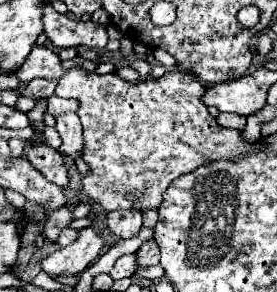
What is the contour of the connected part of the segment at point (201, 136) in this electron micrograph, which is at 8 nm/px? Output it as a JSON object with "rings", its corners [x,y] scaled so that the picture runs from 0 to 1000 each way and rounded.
{"rings":[[[119,161],[76,243],[61,243],[76,277],[112,277],[126,264],[206,277],[199,325],[235,339],[285,346],[278,394],[300,428],[300,551],[329,572],[329,592],[300,606],[300,654],[379,723],[422,716],[567,716],[581,695],[581,668],[617,634],[617,620],[646,599],[690,592],[726,565],[755,565],[769,551],[834,551],[856,545],[913,503],[942,503],[935,490],[884,490],[870,483],[870,449],[812,442],[783,428],[783,414],[755,394],[747,366],[726,353],[726,325],[740,298],[726,277],[704,271],[690,250],[661,243],[610,243],[581,271],[523,271],[523,277],[444,277],[422,250],[357,257],[357,250],[307,250],[285,236],[227,236],[220,202],[177,161]]]}

